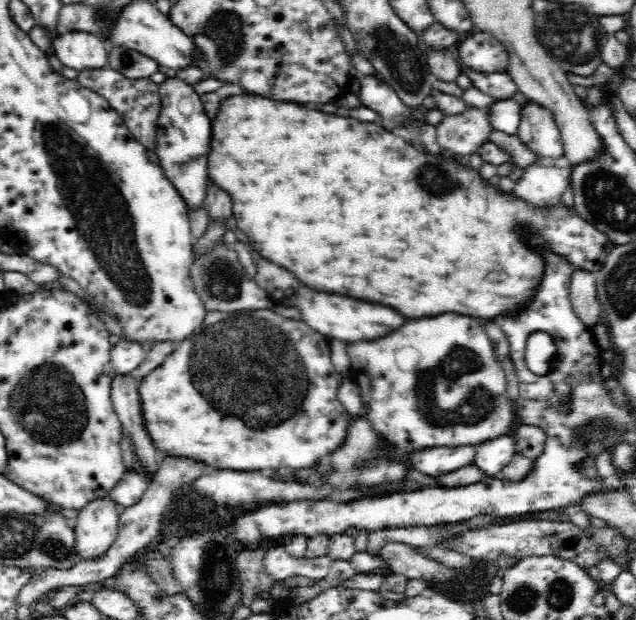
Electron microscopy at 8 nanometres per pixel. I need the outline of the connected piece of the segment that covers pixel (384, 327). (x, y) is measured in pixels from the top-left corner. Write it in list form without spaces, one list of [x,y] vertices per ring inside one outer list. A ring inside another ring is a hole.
[[[259,260],[257,264],[257,284],[271,292],[275,298],[277,304],[285,302],[287,308],[289,306],[297,306],[301,310],[301,316],[303,316],[303,322],[315,330],[317,334],[321,336],[327,336],[329,340],[337,338],[337,340],[343,340],[345,344],[355,344],[355,342],[369,342],[369,340],[377,340],[377,338],[383,338],[383,336],[389,336],[391,332],[399,330],[401,326],[407,324],[407,318],[389,308],[389,306],[381,306],[381,304],[369,304],[369,302],[361,302],[361,300],[353,300],[353,298],[345,298],[345,296],[333,296],[333,294],[319,294],[319,292],[313,292],[309,288],[303,288],[287,270],[275,266],[275,264],[269,264],[265,260]],[[287,296],[293,296],[293,298],[287,298]]]

